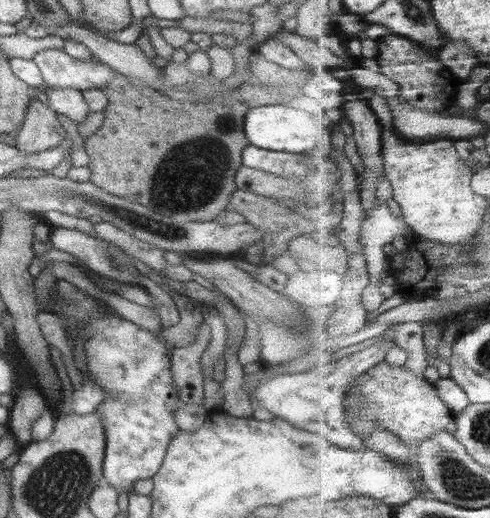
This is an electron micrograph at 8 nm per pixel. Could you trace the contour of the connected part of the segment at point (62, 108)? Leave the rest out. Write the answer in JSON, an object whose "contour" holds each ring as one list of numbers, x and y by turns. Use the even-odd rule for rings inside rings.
{"contour":[[51,87,47,95,51,110,71,119,78,128,83,125,89,115,89,105,81,91,72,87]]}

